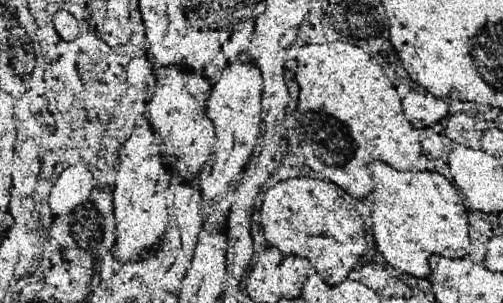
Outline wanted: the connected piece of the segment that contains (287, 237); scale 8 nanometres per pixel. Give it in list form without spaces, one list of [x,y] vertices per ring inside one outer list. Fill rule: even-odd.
[[[308,177],[286,179],[264,193],[260,205],[262,235],[282,255],[300,253],[328,285],[336,285],[348,277],[366,249],[354,213],[350,203],[339,196],[334,184]],[[340,241],[350,243],[340,245]]]

